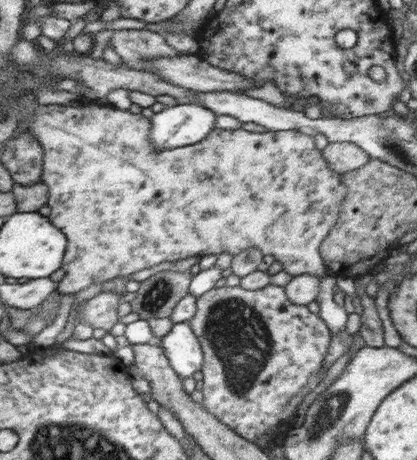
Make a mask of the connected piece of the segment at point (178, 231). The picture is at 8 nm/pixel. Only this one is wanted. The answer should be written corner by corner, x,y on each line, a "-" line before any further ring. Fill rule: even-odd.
36,101
28,103
24,110
17,116
18,121
29,119
28,130
42,142
44,148
44,168
42,179
50,188
48,199
51,213
50,221
58,226
66,235
66,253
62,259
64,275
57,283
58,293
62,295
76,294
86,287
110,281
116,277
130,275
148,267
154,267
162,261
180,261
192,255
217,256
222,252
232,255
240,253
250,247
258,247
262,255
272,255
275,261
274,269
282,269
291,276
300,274
324,275
324,265
320,259
320,241
328,233
328,229
337,223
340,214
340,204
346,195
346,187
342,185
338,173
328,169
326,161
321,155
321,150
314,145
313,136
300,133
296,130
270,130
267,132
248,132
241,128
224,130
214,128
204,140
196,144
176,147
174,149
154,149
154,143
150,139
152,130
151,118
141,114
131,113
129,110
120,110
112,105
100,105
92,101
83,101
79,107
70,105
52,104
41,105

